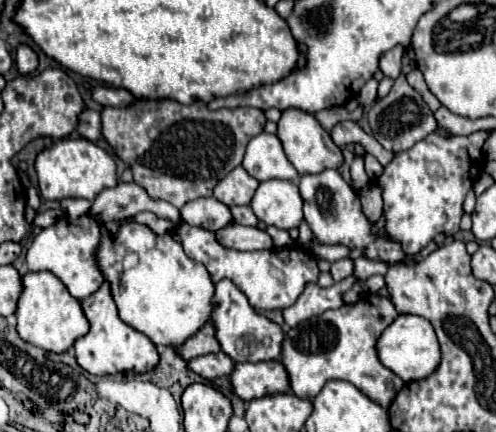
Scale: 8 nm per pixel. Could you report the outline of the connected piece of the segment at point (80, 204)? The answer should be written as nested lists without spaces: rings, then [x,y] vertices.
[[[62,199],[60,207],[68,217],[80,217],[90,211],[92,201],[88,201],[88,199]]]

